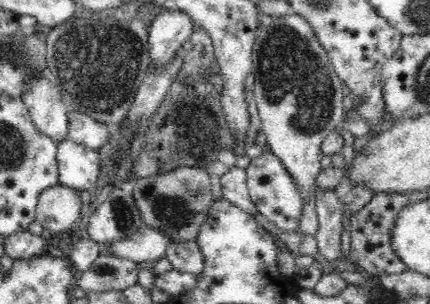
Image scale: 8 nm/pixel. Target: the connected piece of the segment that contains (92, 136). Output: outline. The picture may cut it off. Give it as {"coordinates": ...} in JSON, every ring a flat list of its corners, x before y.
{"coordinates":[[69,110,68,120,68,137,73,141,96,151,108,142,109,129,104,123,76,110]]}

